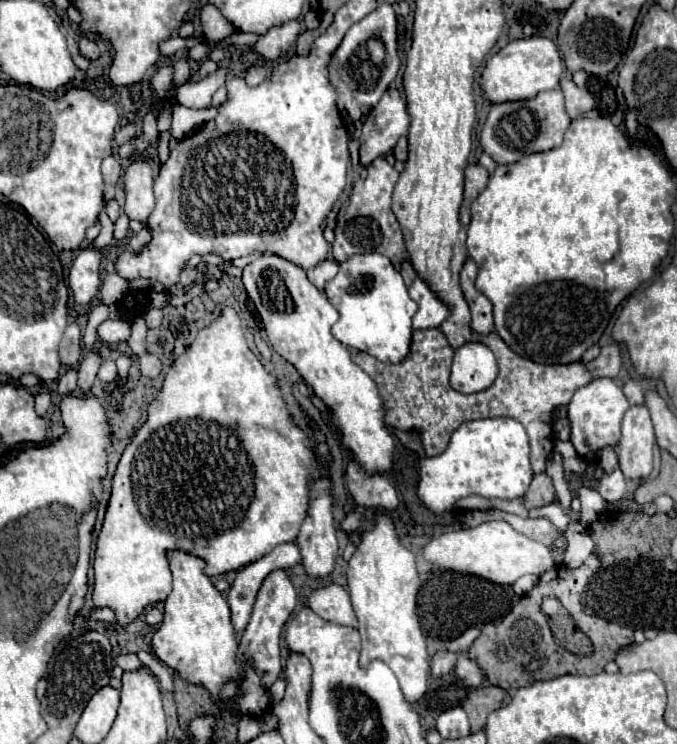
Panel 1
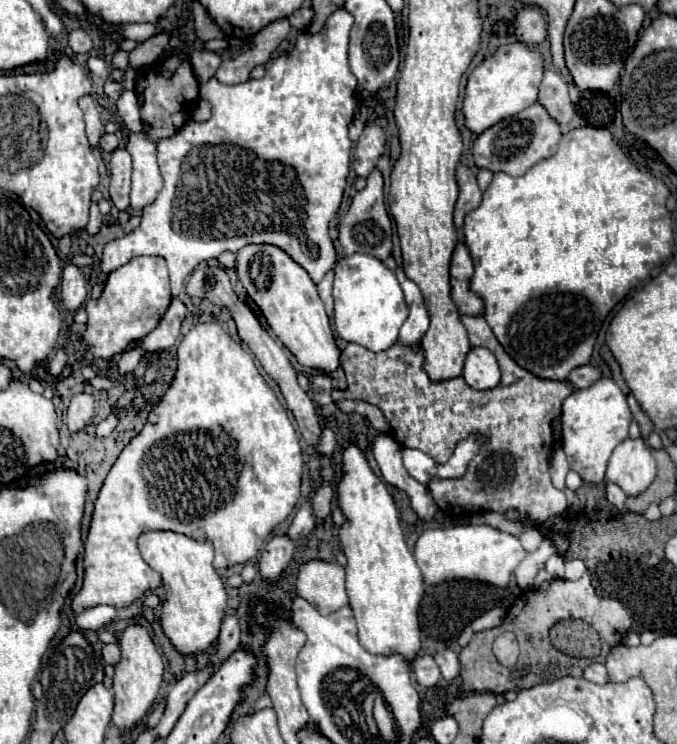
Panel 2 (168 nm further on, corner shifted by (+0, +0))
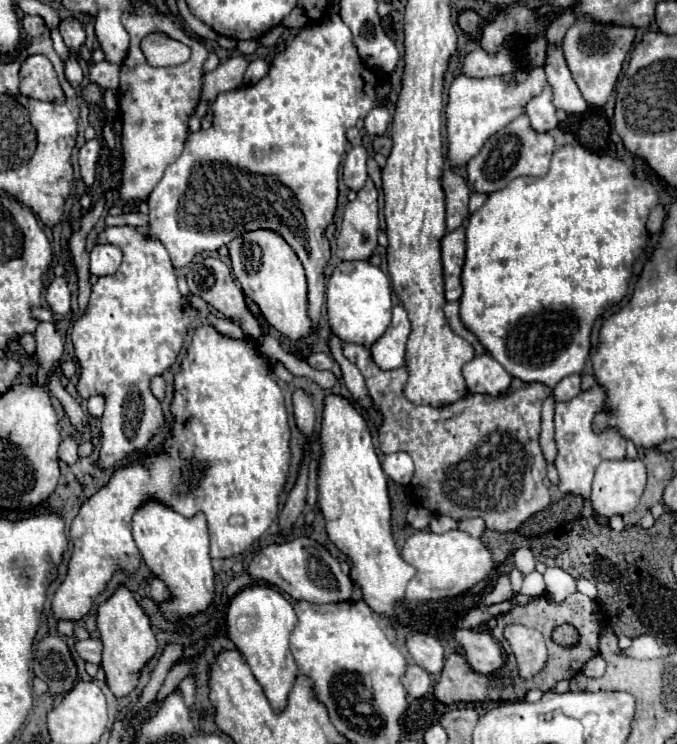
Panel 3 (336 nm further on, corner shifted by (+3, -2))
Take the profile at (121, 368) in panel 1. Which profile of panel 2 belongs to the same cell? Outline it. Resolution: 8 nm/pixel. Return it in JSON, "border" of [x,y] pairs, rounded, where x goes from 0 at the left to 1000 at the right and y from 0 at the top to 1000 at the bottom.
{"border":[[[164,554],[149,570],[143,570],[143,578],[140,578],[140,586],[161,586],[167,578],[170,578],[170,573],[173,573],[173,556],[170,554]]]}

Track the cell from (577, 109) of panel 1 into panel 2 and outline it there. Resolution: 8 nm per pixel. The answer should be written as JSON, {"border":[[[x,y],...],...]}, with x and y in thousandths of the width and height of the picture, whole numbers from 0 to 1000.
{"border":[[[808,94],[808,99],[802,102],[799,118],[796,118],[796,137],[802,137],[802,142],[808,142],[811,153],[829,167],[840,167],[849,151],[849,142],[840,132],[840,121],[838,121],[838,110],[832,110],[832,102]]]}

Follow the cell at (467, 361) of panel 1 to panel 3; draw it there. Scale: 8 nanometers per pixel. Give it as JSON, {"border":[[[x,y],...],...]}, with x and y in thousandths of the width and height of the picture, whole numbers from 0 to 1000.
{"border":[[[712,476],[700,478],[700,484],[685,492],[685,511],[700,530],[739,532],[753,522],[756,505],[727,478]]]}

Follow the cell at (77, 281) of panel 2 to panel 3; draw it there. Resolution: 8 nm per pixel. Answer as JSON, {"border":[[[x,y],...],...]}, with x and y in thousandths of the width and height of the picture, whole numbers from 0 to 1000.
{"border":[[[89,371],[89,374],[80,374],[77,382],[71,384],[68,390],[68,406],[74,411],[74,417],[80,422],[89,422],[89,425],[97,425],[103,419],[103,387],[100,387],[100,379]]]}

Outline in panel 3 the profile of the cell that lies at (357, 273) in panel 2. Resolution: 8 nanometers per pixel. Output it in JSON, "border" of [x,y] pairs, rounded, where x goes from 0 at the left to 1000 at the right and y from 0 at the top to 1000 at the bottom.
{"border":[[[541,349],[502,352],[484,379],[482,422],[490,446],[505,460],[535,462],[547,468],[570,446],[579,430],[579,387],[573,371]]]}

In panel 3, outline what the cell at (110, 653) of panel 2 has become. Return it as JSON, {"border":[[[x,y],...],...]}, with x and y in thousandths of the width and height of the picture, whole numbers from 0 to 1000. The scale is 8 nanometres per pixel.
{"border":[[[130,858],[130,860],[112,860],[109,866],[115,882],[127,890],[136,890],[136,892],[148,892],[151,887],[151,866],[145,858]]]}

